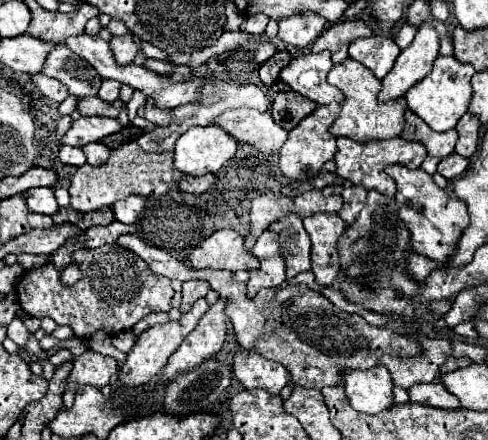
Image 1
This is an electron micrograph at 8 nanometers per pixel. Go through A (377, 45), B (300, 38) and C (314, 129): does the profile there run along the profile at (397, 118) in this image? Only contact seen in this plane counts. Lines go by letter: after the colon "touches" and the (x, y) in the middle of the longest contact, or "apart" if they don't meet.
A: touches (365, 66)
B: apart
C: touches (334, 121)

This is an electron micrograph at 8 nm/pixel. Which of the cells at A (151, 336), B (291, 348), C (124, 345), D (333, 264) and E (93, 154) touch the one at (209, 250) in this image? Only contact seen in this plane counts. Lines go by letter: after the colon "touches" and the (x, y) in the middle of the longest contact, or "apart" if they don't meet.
A: apart
B: touches (208, 267)
C: apart
D: apart
E: apart

